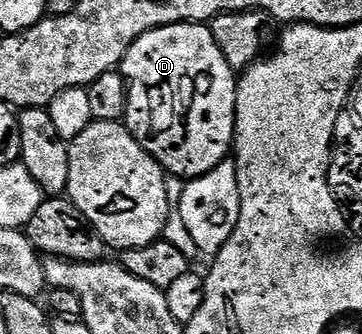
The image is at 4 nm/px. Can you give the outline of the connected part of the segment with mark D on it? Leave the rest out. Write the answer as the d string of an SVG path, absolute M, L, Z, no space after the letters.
M178 22L172 26L162 26L156 30L150 30L142 34L138 40L131 45L129 52L124 56L121 63L121 73L127 83L127 112L125 125L131 131L133 137L160 163L168 175L176 174L182 180L199 178L208 174L213 168L223 166L228 161L233 150L235 140L235 92L237 89L237 74L231 65L225 60L217 40L211 34L210 25L196 24L194 22Z

